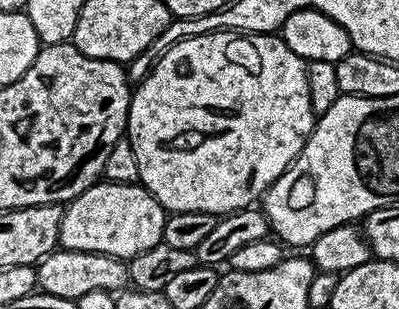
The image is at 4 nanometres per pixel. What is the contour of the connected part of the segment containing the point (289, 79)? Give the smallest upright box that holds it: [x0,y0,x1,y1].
[126,29,317,217]

